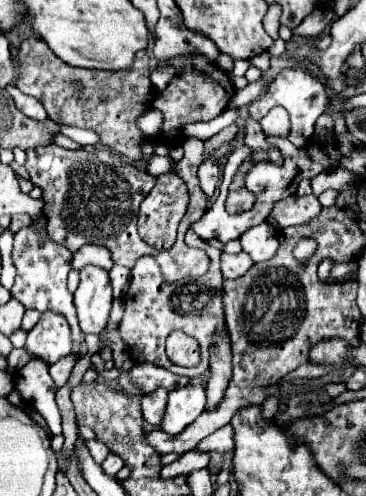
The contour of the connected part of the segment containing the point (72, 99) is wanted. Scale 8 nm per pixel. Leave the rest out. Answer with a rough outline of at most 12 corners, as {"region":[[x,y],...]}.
{"region":[[20,45],[16,87],[52,121],[142,159],[136,117],[154,99],[146,51],[132,69],[66,65]]}

